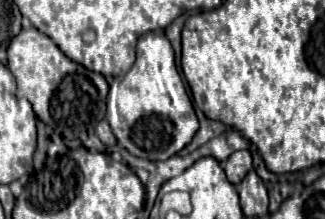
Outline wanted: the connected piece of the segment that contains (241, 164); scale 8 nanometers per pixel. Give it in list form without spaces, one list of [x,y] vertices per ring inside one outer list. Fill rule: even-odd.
[[[238,150],[232,152],[232,156],[224,162],[224,172],[228,176],[228,180],[238,186],[238,182],[242,182],[242,178],[252,170],[252,156],[248,150]]]

